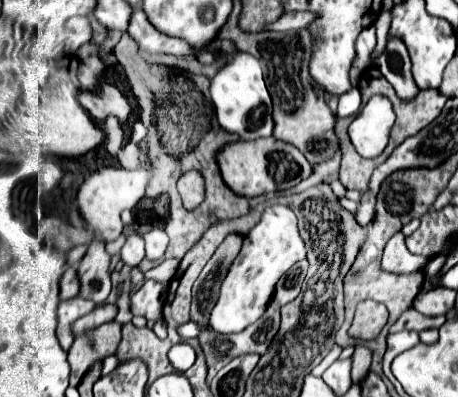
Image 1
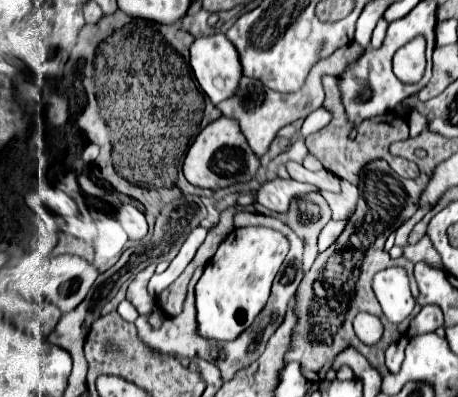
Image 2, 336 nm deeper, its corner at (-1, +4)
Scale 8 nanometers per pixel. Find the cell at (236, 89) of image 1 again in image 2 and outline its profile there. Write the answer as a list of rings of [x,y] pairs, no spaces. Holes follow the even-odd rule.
[[[213,34],[213,36],[197,38],[191,46],[191,68],[193,68],[193,74],[199,82],[199,86],[209,96],[213,106],[219,106],[223,100],[229,100],[237,94],[239,80],[243,76],[243,66],[239,62],[239,52],[227,40],[225,34]]]

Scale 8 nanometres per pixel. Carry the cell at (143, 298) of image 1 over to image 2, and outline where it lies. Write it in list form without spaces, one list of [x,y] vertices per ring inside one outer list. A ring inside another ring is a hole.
[[[149,264],[129,284],[126,299],[137,308],[139,314],[149,314],[153,310],[153,300],[151,300],[151,296],[147,292],[147,284],[149,284],[151,276],[155,274],[155,268],[157,268],[157,264]]]

